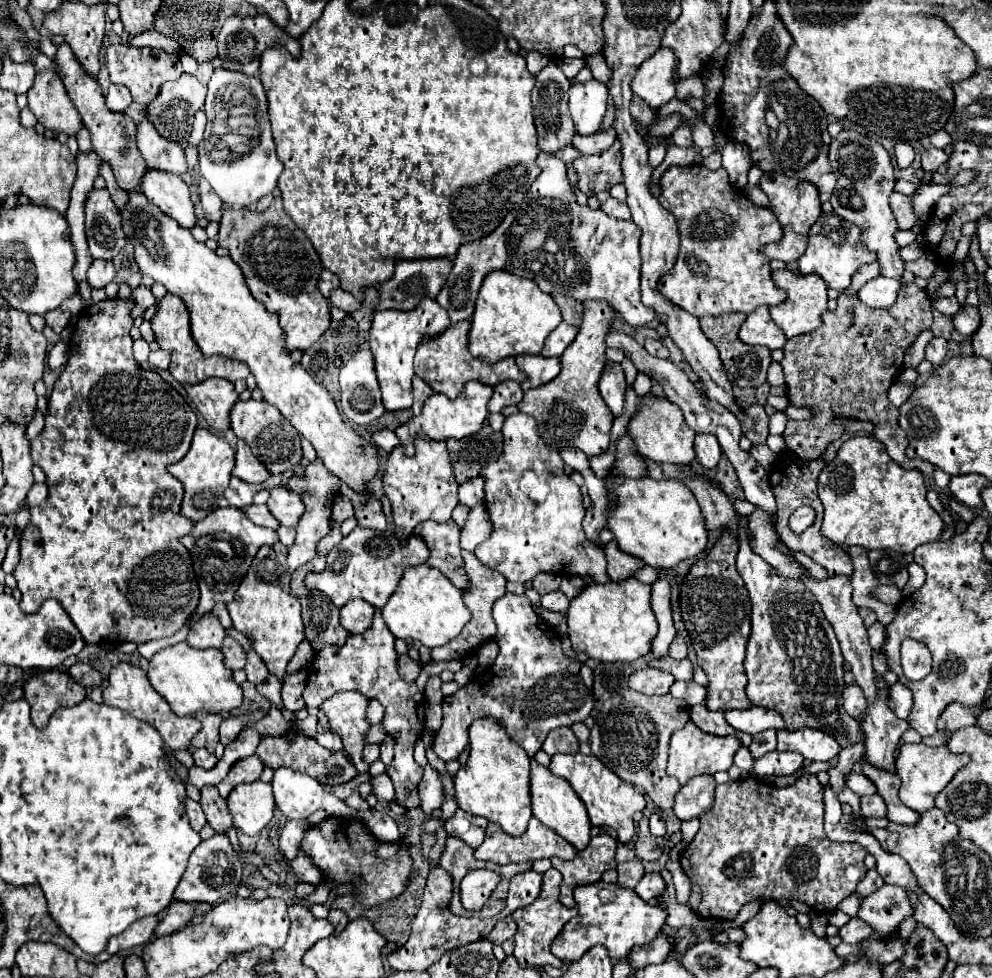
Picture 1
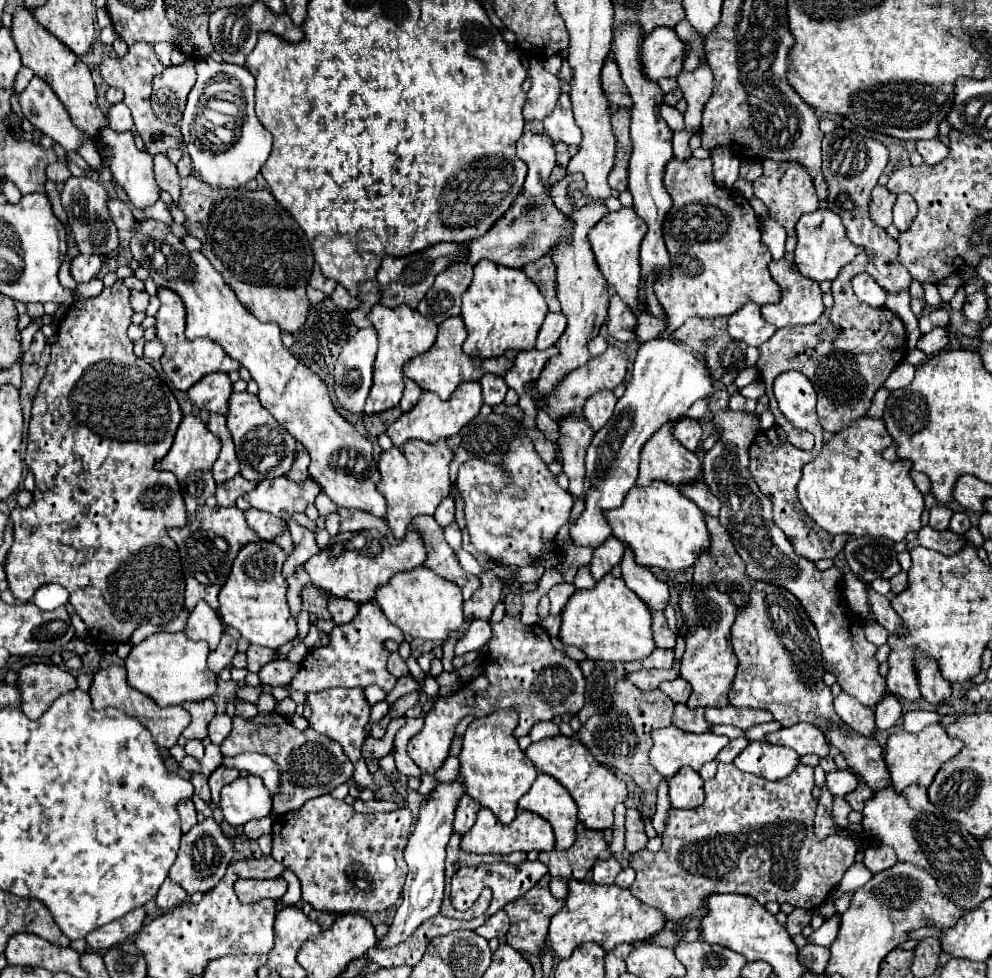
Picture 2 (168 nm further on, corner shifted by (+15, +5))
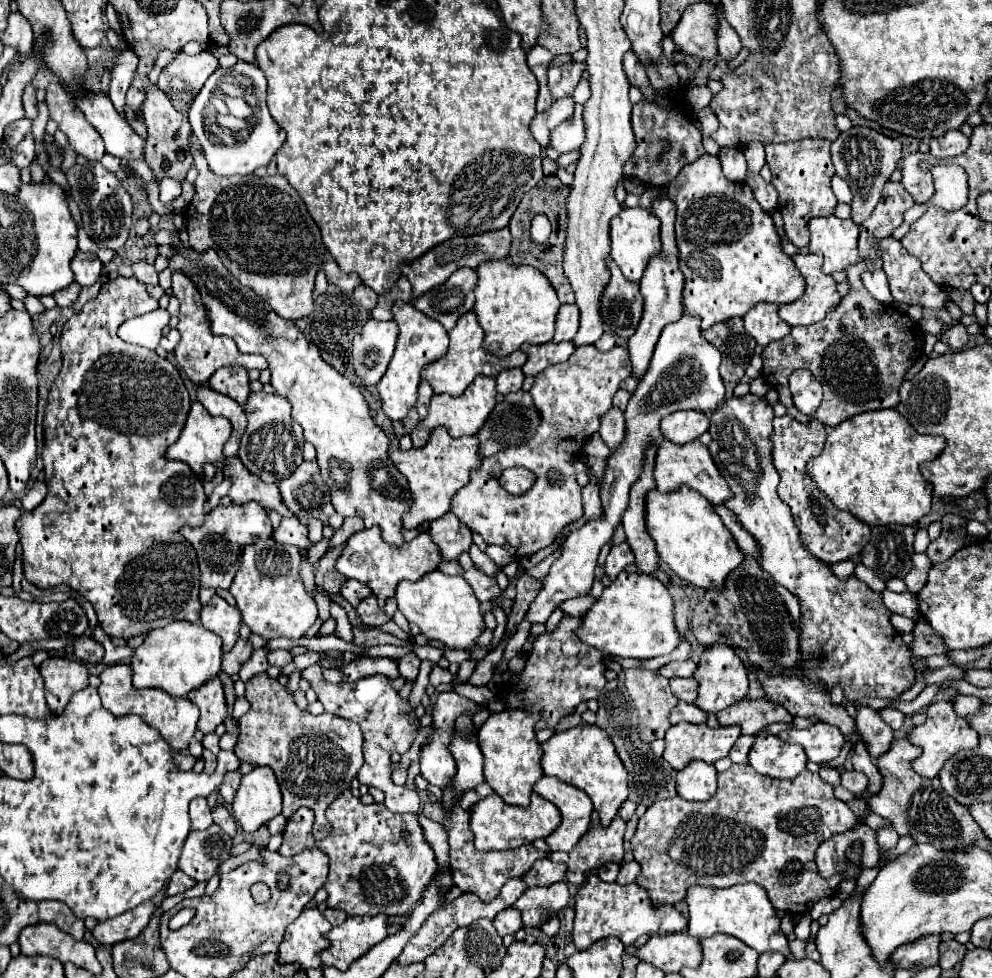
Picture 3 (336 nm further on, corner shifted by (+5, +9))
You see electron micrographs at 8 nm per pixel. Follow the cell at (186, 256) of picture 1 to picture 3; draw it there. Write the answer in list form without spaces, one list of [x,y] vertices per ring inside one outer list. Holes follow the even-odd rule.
[[[183,250],[183,254],[177,254],[173,258],[169,258],[169,268],[171,270],[181,270],[187,276],[191,276],[191,280],[195,282],[195,286],[199,288],[203,302],[209,310],[209,320],[211,320],[211,332],[219,334],[219,336],[229,336],[233,338],[233,342],[237,344],[239,352],[249,352],[249,354],[261,354],[267,358],[269,362],[269,370],[271,370],[271,384],[275,388],[275,392],[283,398],[287,398],[293,406],[293,420],[303,428],[303,436],[307,442],[311,442],[317,450],[317,464],[321,468],[321,476],[325,480],[325,484],[335,490],[335,494],[331,494],[331,502],[337,510],[337,514],[341,516],[359,516],[365,522],[365,528],[371,526],[379,526],[383,532],[383,538],[389,544],[401,546],[405,542],[401,530],[403,530],[403,512],[407,512],[413,504],[413,496],[409,492],[409,484],[407,478],[401,476],[397,472],[397,468],[389,462],[389,438],[387,434],[375,424],[375,420],[369,414],[369,404],[363,398],[363,394],[343,376],[339,374],[331,364],[327,364],[317,346],[309,344],[307,338],[303,336],[303,332],[295,326],[295,322],[285,320],[285,318],[277,318],[277,314],[273,312],[273,308],[261,300],[251,288],[241,286],[231,272],[227,272],[227,268],[223,266],[223,262],[219,260],[219,256],[213,250],[207,252],[187,252]]]

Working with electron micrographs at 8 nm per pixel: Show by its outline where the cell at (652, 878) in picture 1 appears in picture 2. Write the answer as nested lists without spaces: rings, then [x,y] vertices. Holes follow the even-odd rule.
[[[631,866],[625,868],[625,870],[621,870],[621,874],[619,874],[617,880],[615,880],[615,884],[617,884],[619,888],[629,888],[633,882],[635,882],[635,872],[633,872]]]

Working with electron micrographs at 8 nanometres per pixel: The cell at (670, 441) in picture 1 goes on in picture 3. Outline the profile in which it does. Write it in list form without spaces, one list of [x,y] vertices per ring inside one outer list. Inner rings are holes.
[[[663,440],[659,450],[657,450],[653,474],[655,474],[655,480],[657,480],[657,490],[663,492],[663,494],[675,492],[681,486],[689,486],[689,488],[697,490],[699,494],[703,494],[715,506],[725,504],[733,496],[727,482],[723,480],[717,466],[713,464],[707,446],[703,446],[701,442],[689,442],[689,444],[683,444],[683,446],[677,446],[677,444],[671,444],[669,440]]]

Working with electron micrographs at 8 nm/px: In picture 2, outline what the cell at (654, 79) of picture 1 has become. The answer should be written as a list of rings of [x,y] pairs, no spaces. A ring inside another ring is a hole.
[[[655,28],[641,44],[641,70],[649,82],[675,78],[683,66],[685,44],[671,28]]]

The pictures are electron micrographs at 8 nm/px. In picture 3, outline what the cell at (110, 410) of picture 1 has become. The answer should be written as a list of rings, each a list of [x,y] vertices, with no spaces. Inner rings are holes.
[[[119,276],[119,280],[109,280],[101,292],[97,294],[95,300],[87,302],[83,306],[83,310],[75,316],[71,316],[61,332],[61,352],[63,352],[63,368],[51,388],[48,396],[47,410],[45,410],[45,420],[43,420],[43,432],[45,432],[45,446],[43,446],[43,464],[45,464],[45,482],[49,488],[47,498],[31,512],[25,512],[19,520],[17,520],[17,532],[19,532],[19,542],[23,548],[23,570],[25,570],[25,578],[39,586],[39,588],[53,588],[57,584],[65,584],[73,590],[77,590],[79,594],[83,594],[97,612],[99,624],[101,628],[111,636],[119,636],[119,638],[133,638],[137,634],[147,634],[153,628],[161,628],[167,626],[169,622],[175,620],[187,620],[187,622],[197,622],[199,620],[199,612],[201,612],[201,604],[199,604],[199,566],[197,566],[197,554],[195,550],[189,546],[189,542],[179,536],[179,528],[181,526],[199,526],[205,520],[205,492],[203,492],[203,484],[197,478],[197,474],[185,464],[185,462],[169,462],[165,458],[165,450],[177,442],[183,426],[185,426],[185,418],[189,414],[189,392],[183,384],[183,378],[179,374],[179,370],[167,362],[165,358],[159,358],[153,350],[147,350],[143,346],[133,346],[123,342],[117,336],[117,328],[133,316],[141,316],[145,312],[153,312],[157,308],[157,300],[151,298],[145,290],[145,286],[137,280],[137,278],[123,278]]]

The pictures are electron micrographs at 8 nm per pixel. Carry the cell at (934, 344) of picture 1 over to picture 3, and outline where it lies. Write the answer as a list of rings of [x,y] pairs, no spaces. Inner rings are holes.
[[[955,324],[951,330],[941,334],[941,340],[945,344],[949,344],[953,350],[963,350],[965,344],[969,342],[969,334],[967,334],[967,328],[963,324]]]

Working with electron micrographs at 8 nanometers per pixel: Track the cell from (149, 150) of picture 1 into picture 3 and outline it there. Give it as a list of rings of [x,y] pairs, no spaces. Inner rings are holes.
[[[127,48],[115,60],[115,66],[113,66],[113,72],[111,72],[113,80],[111,80],[109,98],[111,98],[113,106],[117,108],[117,112],[123,112],[123,108],[125,108],[125,94],[127,94],[127,90],[131,86],[135,70],[137,70],[137,56],[135,56],[135,52],[131,52]]]

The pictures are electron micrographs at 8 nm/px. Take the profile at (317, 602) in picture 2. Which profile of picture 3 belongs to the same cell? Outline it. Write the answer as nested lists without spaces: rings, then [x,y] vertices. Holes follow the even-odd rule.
[[[339,546],[335,550],[329,550],[321,558],[319,566],[315,568],[315,584],[317,586],[323,586],[327,590],[327,594],[337,594],[339,588],[341,588],[341,584],[347,580],[341,572],[335,570],[335,560],[339,558],[341,550],[343,550],[343,546]]]

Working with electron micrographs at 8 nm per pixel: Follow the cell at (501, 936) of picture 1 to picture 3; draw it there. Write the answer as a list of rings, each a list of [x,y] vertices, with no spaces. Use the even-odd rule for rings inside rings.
[[[507,908],[507,910],[499,912],[499,914],[493,918],[493,924],[495,924],[499,936],[515,934],[519,928],[523,928],[523,924],[521,924],[521,914],[519,914],[515,908]]]

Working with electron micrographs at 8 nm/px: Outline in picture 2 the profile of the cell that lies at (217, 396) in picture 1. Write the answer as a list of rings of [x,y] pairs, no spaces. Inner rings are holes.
[[[223,372],[203,376],[187,390],[191,404],[199,410],[207,410],[209,414],[225,414],[231,392],[231,380]]]

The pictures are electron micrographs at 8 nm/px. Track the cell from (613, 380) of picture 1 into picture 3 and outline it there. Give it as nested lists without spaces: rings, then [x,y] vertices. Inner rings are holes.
[[[611,408],[603,418],[601,418],[601,428],[599,434],[603,438],[603,442],[611,448],[611,450],[619,450],[619,446],[625,440],[625,418],[623,412],[619,408]]]

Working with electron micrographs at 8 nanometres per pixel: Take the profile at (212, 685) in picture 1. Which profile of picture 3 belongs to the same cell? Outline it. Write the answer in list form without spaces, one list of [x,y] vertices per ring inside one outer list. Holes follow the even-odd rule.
[[[171,622],[163,628],[151,630],[145,642],[135,650],[131,658],[133,686],[141,688],[161,688],[171,696],[187,696],[191,690],[199,688],[213,676],[221,672],[221,640],[211,630],[193,622]]]

